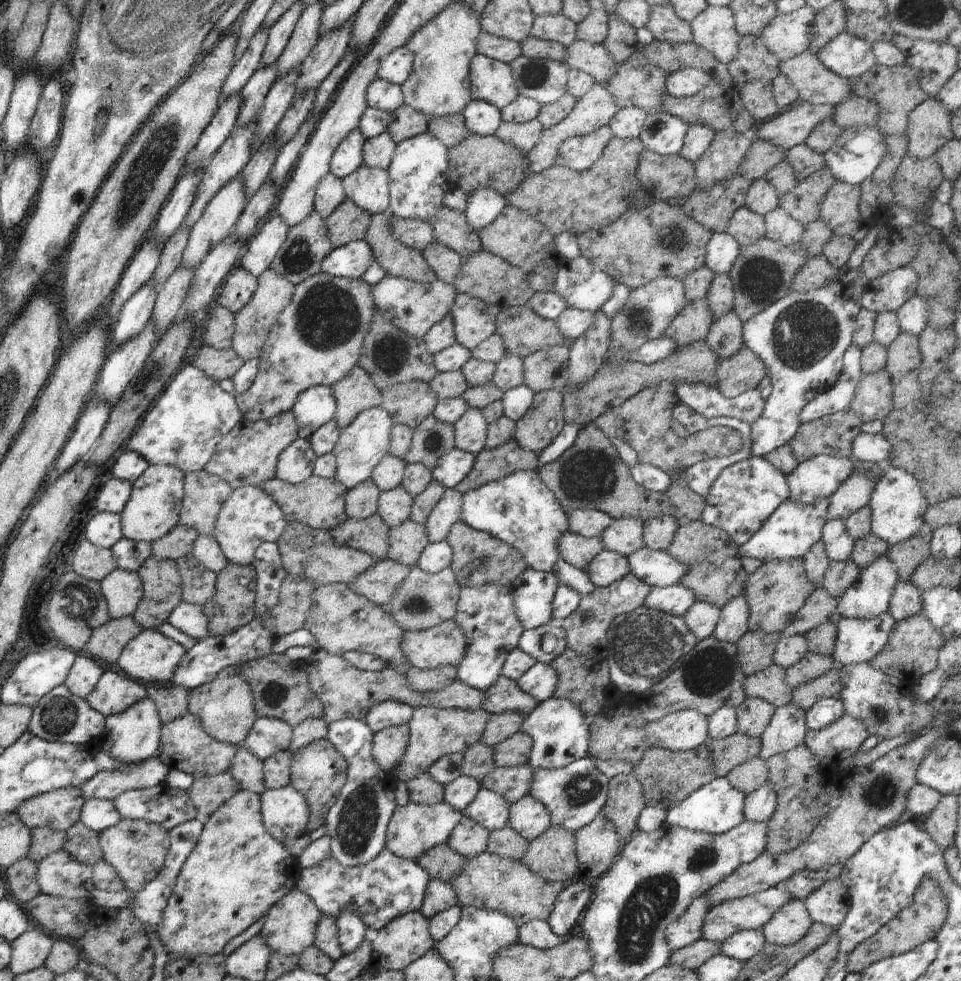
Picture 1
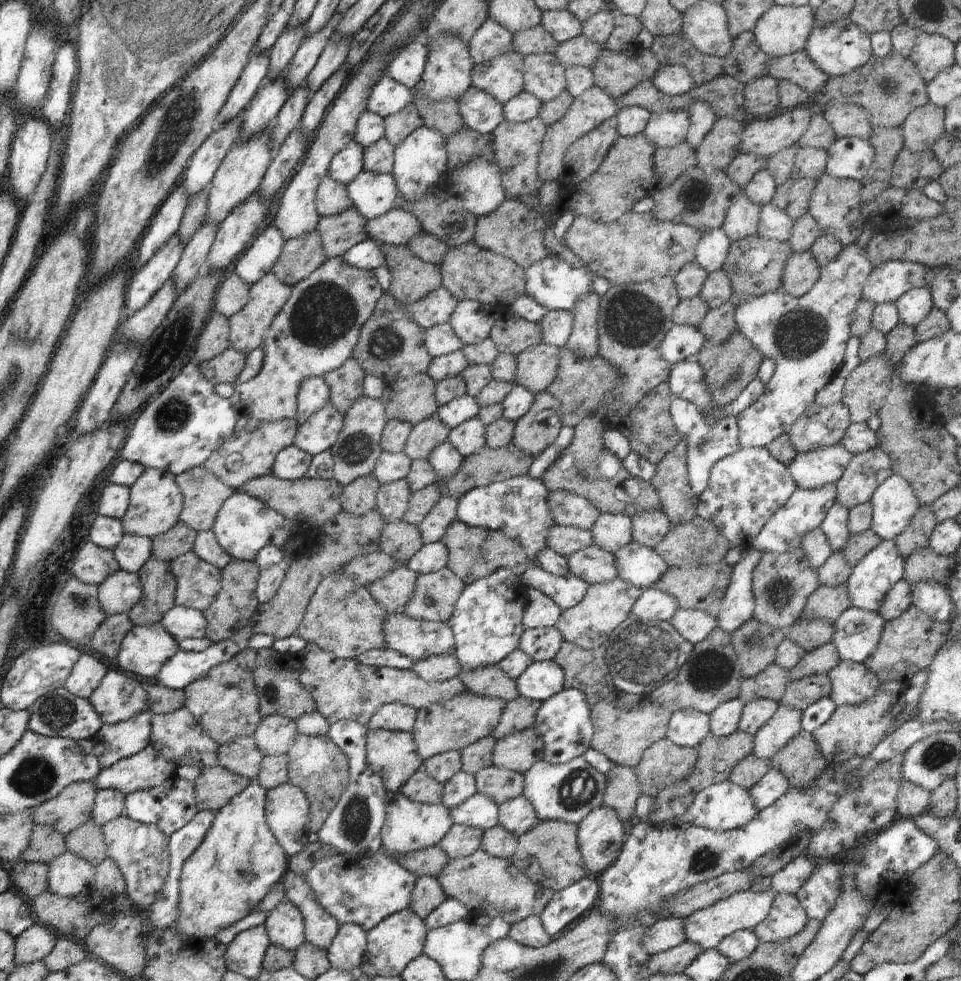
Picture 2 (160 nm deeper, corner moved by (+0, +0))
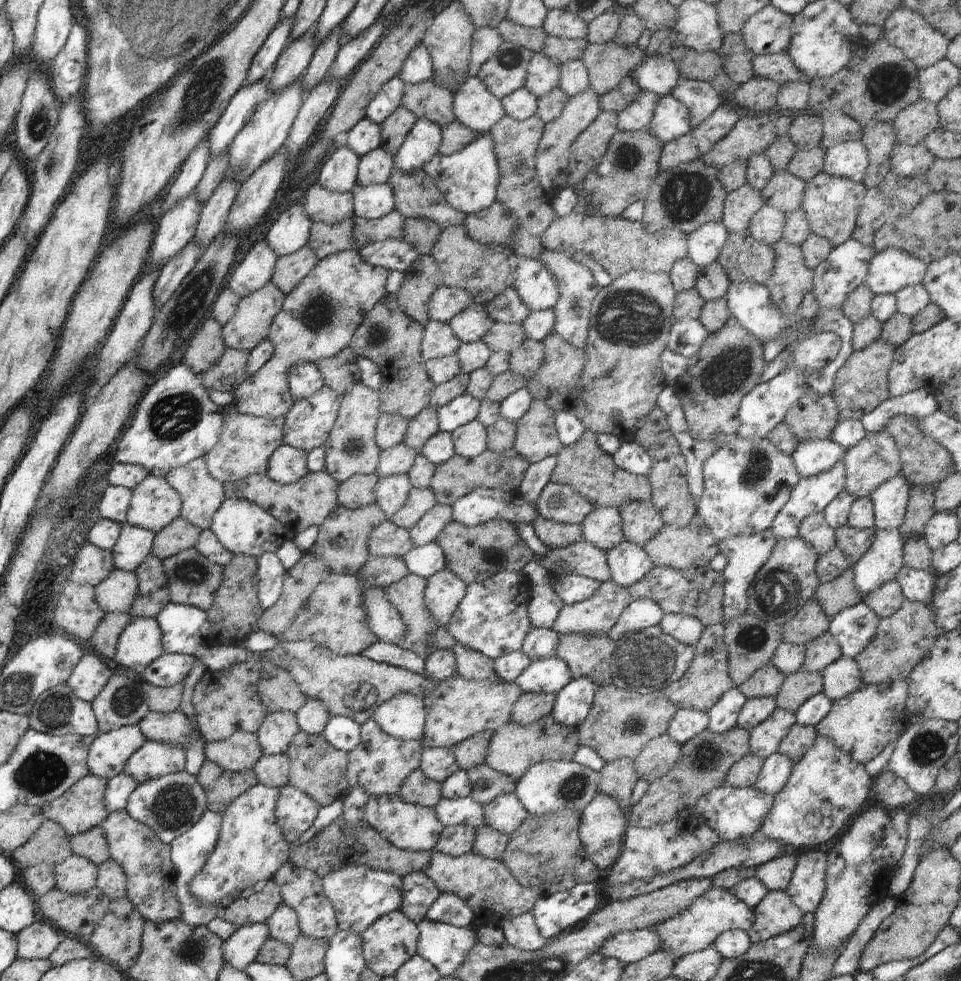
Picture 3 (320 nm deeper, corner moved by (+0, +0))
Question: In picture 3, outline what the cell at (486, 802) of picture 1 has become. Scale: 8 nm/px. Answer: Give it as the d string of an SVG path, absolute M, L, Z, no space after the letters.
M442 797L433 808L438 820L445 826L470 825L477 829L484 825L482 805L472 797L447 799Z

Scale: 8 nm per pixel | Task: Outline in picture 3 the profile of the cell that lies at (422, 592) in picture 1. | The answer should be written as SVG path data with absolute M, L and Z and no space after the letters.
M446 568L427 578L424 602L440 626L446 626L466 594L467 584Z

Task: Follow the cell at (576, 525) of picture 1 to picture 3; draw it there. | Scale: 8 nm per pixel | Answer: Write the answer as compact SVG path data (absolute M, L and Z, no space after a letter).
M550 481L534 504L537 514L562 524L580 524L594 506L568 485Z

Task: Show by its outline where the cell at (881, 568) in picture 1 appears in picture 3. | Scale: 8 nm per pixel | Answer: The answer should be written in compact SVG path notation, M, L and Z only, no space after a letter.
M875 529L870 548L853 564L853 581L862 596L880 588L884 583L894 581L897 572L904 566L903 538L897 529Z

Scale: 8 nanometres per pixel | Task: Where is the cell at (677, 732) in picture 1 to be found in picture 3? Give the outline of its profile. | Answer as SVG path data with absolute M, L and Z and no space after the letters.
M679 708L669 722L667 733L672 737L672 740L683 745L708 728L709 716L707 711Z

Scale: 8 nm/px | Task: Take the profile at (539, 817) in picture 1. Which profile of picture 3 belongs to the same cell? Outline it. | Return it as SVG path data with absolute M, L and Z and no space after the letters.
M514 793L497 796L492 802L482 805L484 825L491 826L502 834L512 836L530 816L526 807Z

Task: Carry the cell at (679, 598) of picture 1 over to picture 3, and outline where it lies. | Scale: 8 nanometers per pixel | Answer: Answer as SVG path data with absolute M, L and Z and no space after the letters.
M633 600L622 611L616 624L607 633L613 641L617 642L629 632L658 627L658 623L664 615L665 612L653 600Z

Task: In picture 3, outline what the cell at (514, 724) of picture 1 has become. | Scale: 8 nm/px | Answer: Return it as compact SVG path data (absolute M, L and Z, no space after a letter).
M522 693L512 707L513 723L529 725L551 714L557 696L552 693Z

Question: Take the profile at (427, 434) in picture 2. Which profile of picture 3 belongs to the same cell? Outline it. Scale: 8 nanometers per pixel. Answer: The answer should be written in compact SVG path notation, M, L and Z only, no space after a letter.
M432 405L423 408L414 418L409 419L403 443L413 448L417 454L421 452L426 440L439 431L437 409Z

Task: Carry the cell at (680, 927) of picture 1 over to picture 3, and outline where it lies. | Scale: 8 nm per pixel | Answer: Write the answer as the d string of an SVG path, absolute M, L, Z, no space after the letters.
M652 928L634 929L610 936L600 946L599 953L627 965L659 950L659 938Z

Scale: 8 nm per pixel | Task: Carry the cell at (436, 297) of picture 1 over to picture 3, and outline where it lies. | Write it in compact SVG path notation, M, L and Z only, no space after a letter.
M440 286L428 301L427 315L430 321L448 323L472 303L472 297L464 289Z

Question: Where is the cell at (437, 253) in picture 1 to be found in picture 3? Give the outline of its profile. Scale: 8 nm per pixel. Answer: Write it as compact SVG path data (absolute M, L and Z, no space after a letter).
M406 217L403 223L403 238L406 242L409 242L419 255L428 255L441 231L439 224L420 217Z

